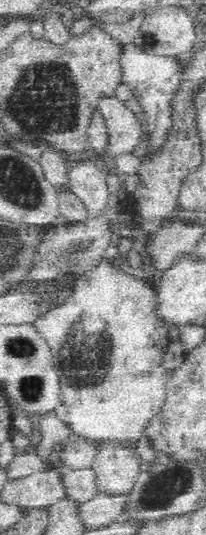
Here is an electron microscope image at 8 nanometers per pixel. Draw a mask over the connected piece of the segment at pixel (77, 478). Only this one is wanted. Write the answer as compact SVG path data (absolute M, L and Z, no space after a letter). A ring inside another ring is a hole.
M92 468L63 470L61 482L66 492L64 499L80 504L92 499L97 493L94 472Z

